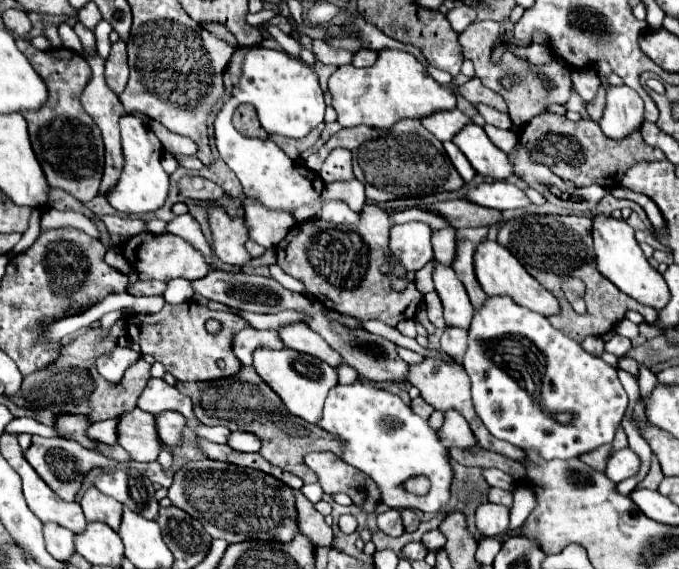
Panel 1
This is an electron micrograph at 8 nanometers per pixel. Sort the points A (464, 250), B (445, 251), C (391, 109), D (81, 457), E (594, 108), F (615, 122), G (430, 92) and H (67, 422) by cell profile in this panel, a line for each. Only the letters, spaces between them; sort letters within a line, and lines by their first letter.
A
B
C G
D
E
F
H

